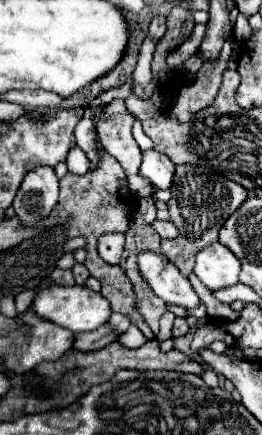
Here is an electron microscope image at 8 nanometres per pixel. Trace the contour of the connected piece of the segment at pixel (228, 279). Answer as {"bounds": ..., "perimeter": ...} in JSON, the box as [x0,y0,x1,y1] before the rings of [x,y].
{"bounds":[193,243,241,291],"perimeter":[[[213,243],[205,247],[197,255],[197,263],[193,273],[201,279],[201,283],[209,291],[219,291],[223,287],[231,287],[239,281],[241,261],[221,243]]]}

